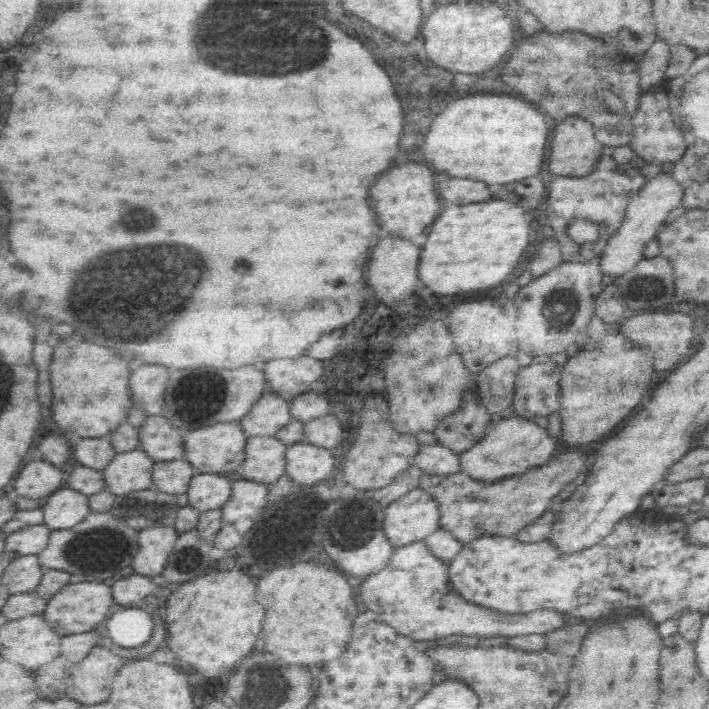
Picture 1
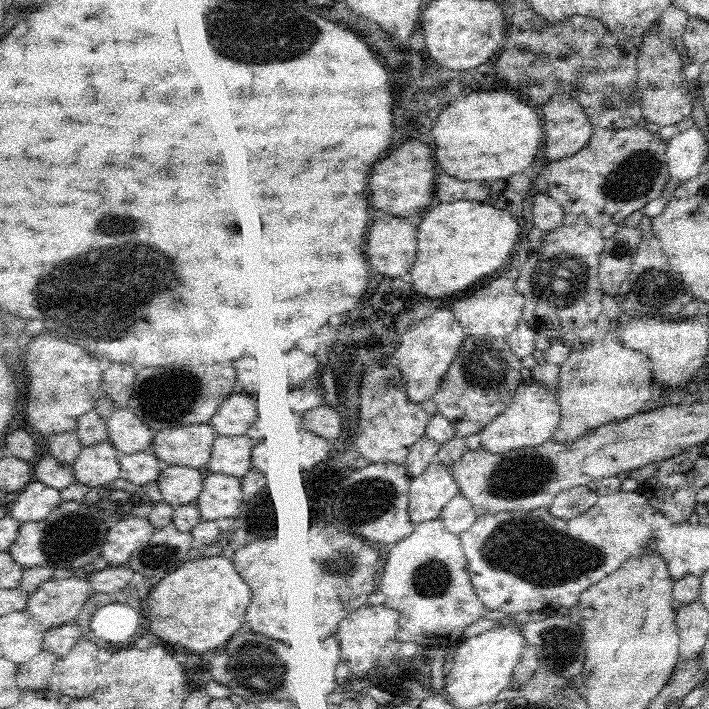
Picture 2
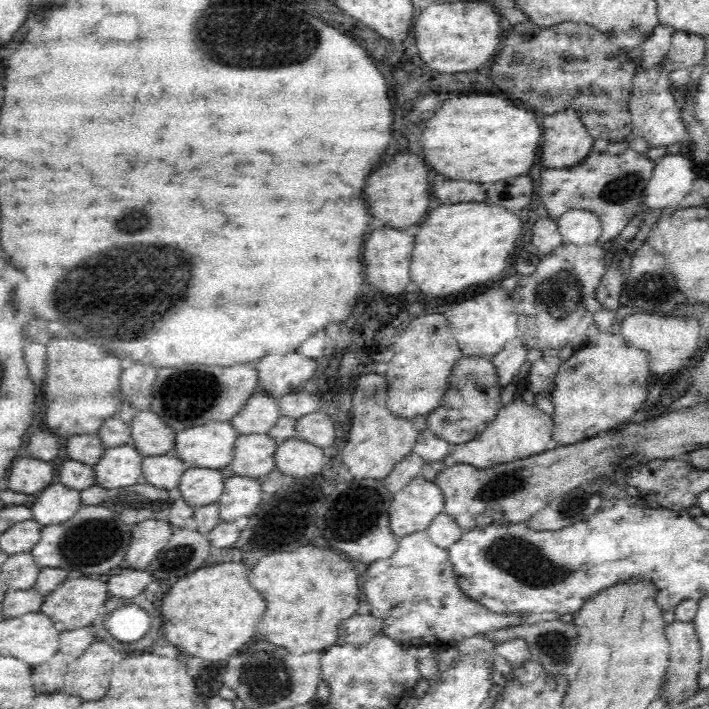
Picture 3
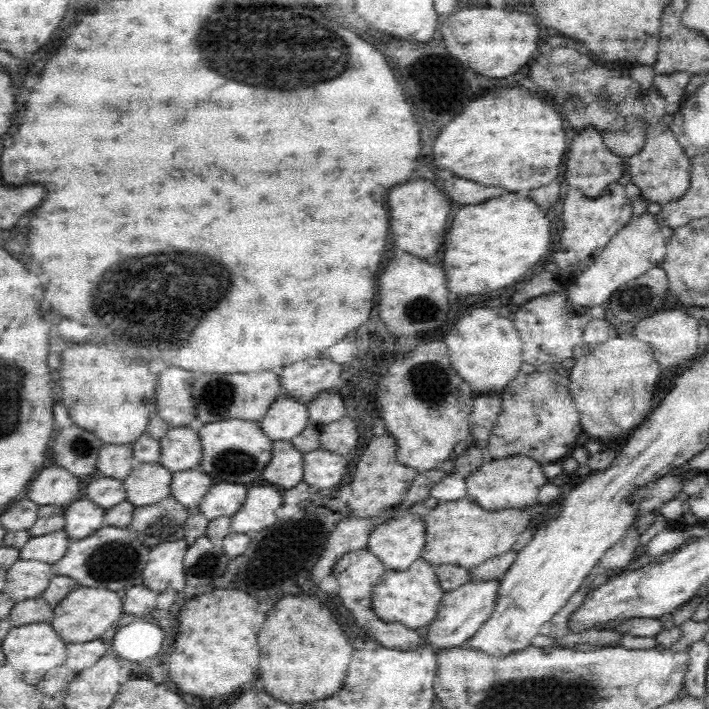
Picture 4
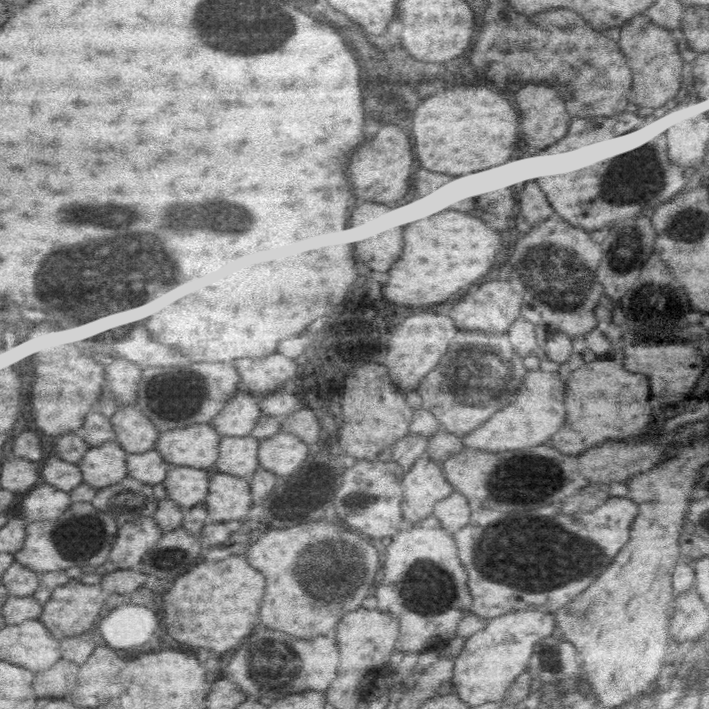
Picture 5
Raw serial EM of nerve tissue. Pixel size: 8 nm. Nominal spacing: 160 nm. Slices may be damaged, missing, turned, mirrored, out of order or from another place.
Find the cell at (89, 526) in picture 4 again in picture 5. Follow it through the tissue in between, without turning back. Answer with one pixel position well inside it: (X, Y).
(45, 501)

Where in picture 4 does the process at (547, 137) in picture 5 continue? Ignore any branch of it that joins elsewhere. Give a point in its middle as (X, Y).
(590, 166)

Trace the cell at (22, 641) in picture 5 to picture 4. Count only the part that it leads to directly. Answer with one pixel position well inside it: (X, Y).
(34, 649)

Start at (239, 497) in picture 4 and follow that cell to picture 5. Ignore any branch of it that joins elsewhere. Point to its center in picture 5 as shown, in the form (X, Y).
(186, 486)

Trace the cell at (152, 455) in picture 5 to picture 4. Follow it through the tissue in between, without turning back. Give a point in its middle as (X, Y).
(188, 486)

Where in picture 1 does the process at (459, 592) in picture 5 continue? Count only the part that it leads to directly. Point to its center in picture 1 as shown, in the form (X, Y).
(415, 595)

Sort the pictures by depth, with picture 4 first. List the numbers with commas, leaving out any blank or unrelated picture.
4, 1, 3, 2, 5

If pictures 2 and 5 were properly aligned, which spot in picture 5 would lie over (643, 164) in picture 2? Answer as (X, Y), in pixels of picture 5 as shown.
(640, 176)

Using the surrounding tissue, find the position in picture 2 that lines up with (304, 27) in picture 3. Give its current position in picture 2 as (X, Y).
(314, 25)

